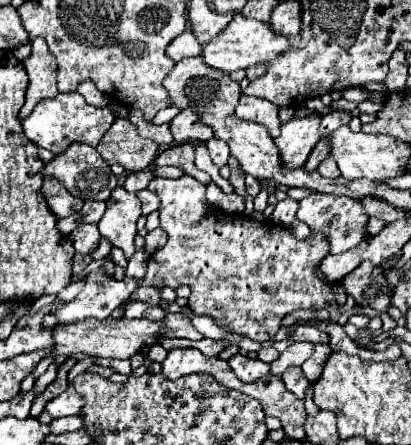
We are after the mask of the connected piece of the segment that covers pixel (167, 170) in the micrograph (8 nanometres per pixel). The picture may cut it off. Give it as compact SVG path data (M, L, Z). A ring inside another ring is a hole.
M175 166L155 167L153 169L153 172L158 177L173 178L173 179L180 178L185 174L183 170L181 170L181 168L177 168Z

